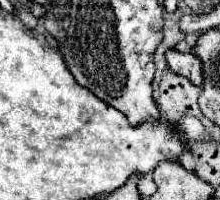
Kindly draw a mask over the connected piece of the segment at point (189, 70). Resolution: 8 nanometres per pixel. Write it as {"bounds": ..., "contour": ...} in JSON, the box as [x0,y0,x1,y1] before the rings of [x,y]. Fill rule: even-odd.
{"bounds":[165,50,203,86],"contour":[[[169,50],[165,56],[167,56],[167,64],[169,64],[171,72],[175,72],[179,76],[185,76],[195,86],[201,86],[203,74],[201,74],[199,58],[195,58],[195,54],[191,54],[191,52],[189,54],[181,54],[177,50]]]}

